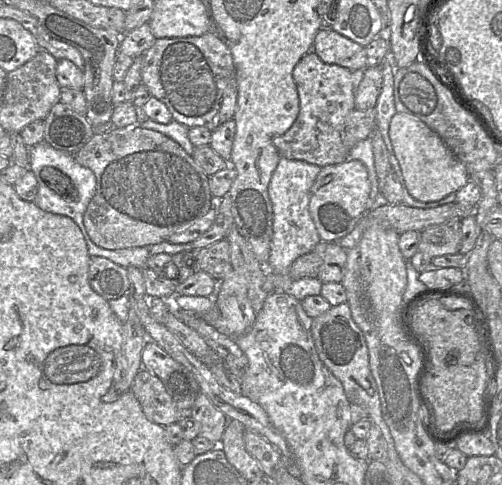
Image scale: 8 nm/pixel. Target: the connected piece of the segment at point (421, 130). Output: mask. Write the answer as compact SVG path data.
M395 113L389 125L389 137L409 193L418 201L433 202L456 193L469 181L464 164L443 140L420 119Z

